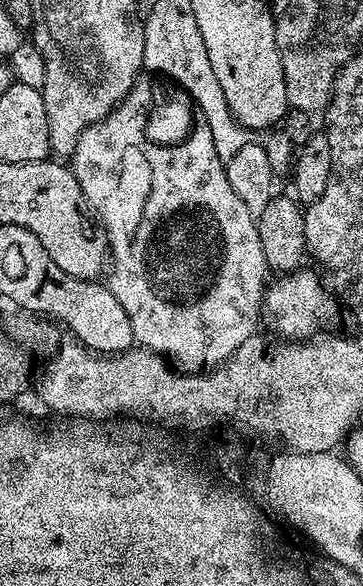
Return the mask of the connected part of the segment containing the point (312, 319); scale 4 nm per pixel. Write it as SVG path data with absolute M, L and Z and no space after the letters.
M300 267L291 270L290 273L276 276L266 286L262 316L265 318L265 325L275 332L272 334L276 338L302 341L314 337L322 330L319 329L322 325L329 324L335 317L336 298L325 288L320 274L314 268L307 268Z

